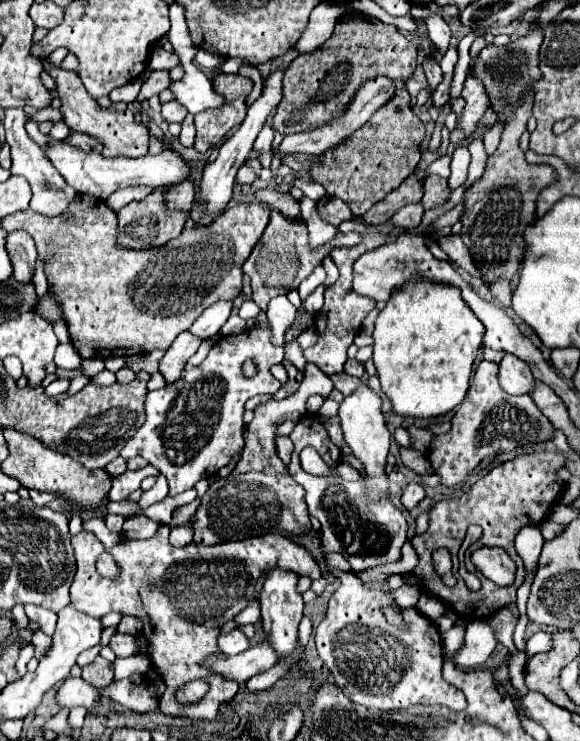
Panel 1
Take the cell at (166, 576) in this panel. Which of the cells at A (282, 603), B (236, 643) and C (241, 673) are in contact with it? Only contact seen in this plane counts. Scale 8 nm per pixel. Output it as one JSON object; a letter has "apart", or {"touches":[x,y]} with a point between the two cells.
{"A":{"touches":[271,569]},"B":{"touches":[217,644]},"C":{"touches":[217,671]}}

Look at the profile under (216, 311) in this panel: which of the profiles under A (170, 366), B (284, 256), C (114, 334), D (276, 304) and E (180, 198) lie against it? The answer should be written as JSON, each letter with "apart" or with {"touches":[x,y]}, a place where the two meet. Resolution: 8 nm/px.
{"A":{"touches":[194,335]},"B":"apart","C":{"touches":[208,307]},"D":"apart","E":"apart"}

